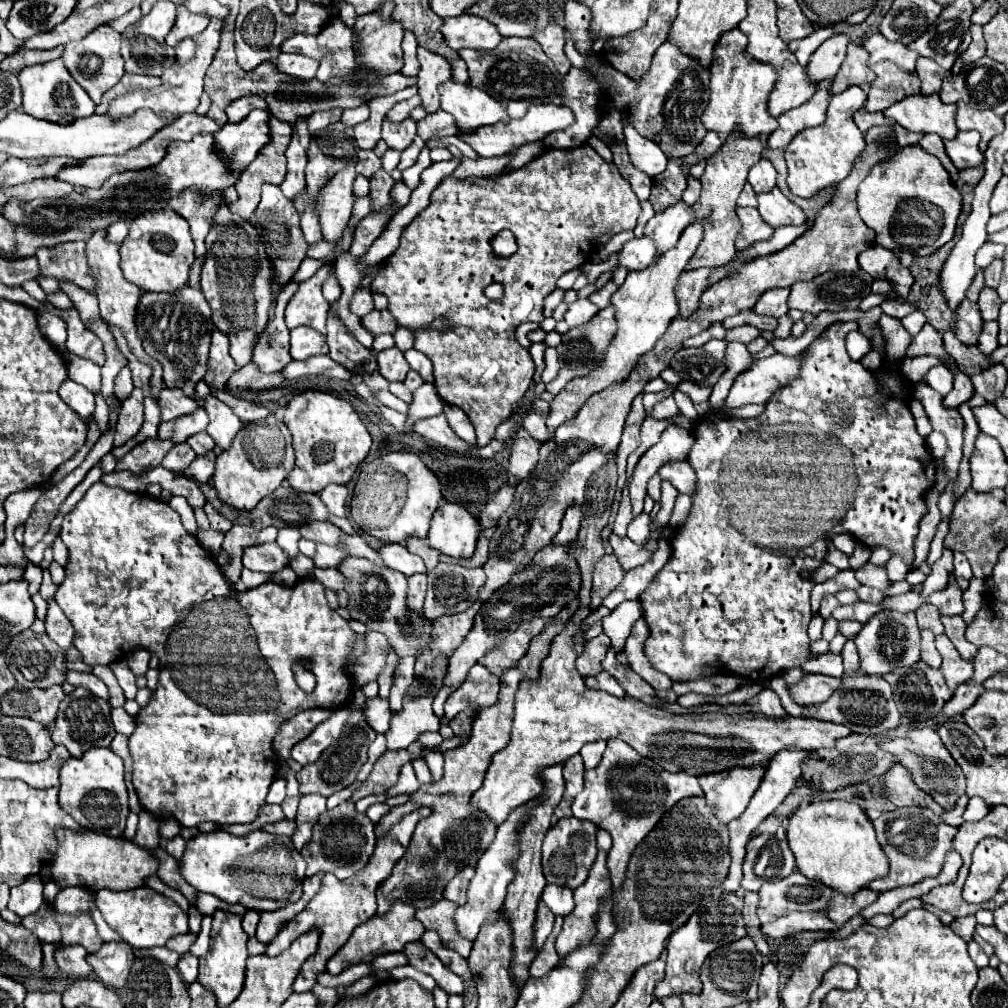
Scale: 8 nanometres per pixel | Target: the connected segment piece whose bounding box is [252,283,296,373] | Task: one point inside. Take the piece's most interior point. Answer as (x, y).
(272, 352)

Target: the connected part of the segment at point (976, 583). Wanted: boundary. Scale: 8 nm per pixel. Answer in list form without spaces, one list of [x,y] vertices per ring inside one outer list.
[[[970,579],[970,587],[964,591],[964,607],[966,611],[962,613],[964,621],[970,625],[972,619],[976,619],[976,613],[984,605],[984,581],[982,579]]]

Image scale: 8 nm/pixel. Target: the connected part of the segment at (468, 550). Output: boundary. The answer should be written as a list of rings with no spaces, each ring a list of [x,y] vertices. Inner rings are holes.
[[[444,503],[432,517],[428,545],[444,555],[468,559],[474,555],[478,533],[480,525],[476,517],[456,503]]]

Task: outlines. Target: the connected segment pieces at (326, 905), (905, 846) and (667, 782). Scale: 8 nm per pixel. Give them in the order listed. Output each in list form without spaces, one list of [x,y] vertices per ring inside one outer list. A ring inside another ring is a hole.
[[[420,807],[408,815],[404,815],[398,823],[394,823],[390,827],[390,831],[378,839],[376,843],[376,849],[370,857],[370,861],[356,873],[352,875],[350,879],[344,879],[344,881],[338,881],[338,879],[332,879],[330,873],[324,873],[322,875],[322,885],[320,885],[320,891],[316,893],[316,897],[306,905],[304,913],[298,915],[294,921],[290,921],[286,927],[306,927],[306,931],[310,929],[312,921],[308,917],[314,915],[314,927],[320,929],[320,943],[318,943],[318,951],[304,961],[298,977],[296,977],[296,983],[294,983],[294,991],[296,993],[304,993],[304,991],[310,991],[314,985],[316,985],[316,977],[318,973],[324,973],[326,971],[326,961],[348,941],[348,937],[352,935],[352,931],[368,921],[370,917],[376,915],[376,889],[380,887],[380,883],[384,883],[384,879],[388,879],[388,875],[392,873],[392,867],[402,859],[402,855],[406,853],[408,845],[410,845],[410,839],[412,839],[412,833],[416,829],[416,823],[424,817],[428,817],[430,811],[428,807]]]
[[[896,809],[896,811],[890,811],[890,813],[882,813],[882,817],[874,821],[878,841],[884,849],[884,853],[890,859],[890,873],[882,879],[872,881],[870,883],[872,891],[884,893],[884,891],[890,891],[890,889],[896,889],[896,887],[920,883],[922,879],[936,877],[940,873],[944,857],[952,849],[952,839],[956,837],[958,829],[950,827],[946,823],[940,823],[940,819],[930,809],[924,815],[920,811],[914,811],[914,813],[910,813],[908,809]],[[914,813],[916,813],[916,819],[914,819]],[[894,821],[902,821],[906,825],[906,829],[892,833],[890,827],[892,827]]]
[[[610,739],[604,751],[602,763],[584,773],[584,789],[572,803],[572,813],[578,819],[598,823],[612,835],[612,849],[608,853],[608,869],[612,877],[612,889],[618,889],[624,881],[628,859],[636,845],[654,829],[660,817],[672,809],[680,799],[702,797],[698,779],[684,771],[668,773],[658,769],[654,761],[638,755],[630,745]]]

